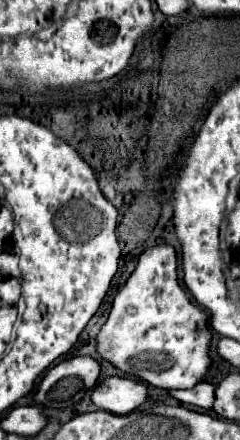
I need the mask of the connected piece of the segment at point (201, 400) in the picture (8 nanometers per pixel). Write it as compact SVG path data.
M200 382L194 388L170 390L170 396L174 396L176 400L180 400L182 404L210 410L212 408L212 402L214 402L214 386L208 384L208 382Z

